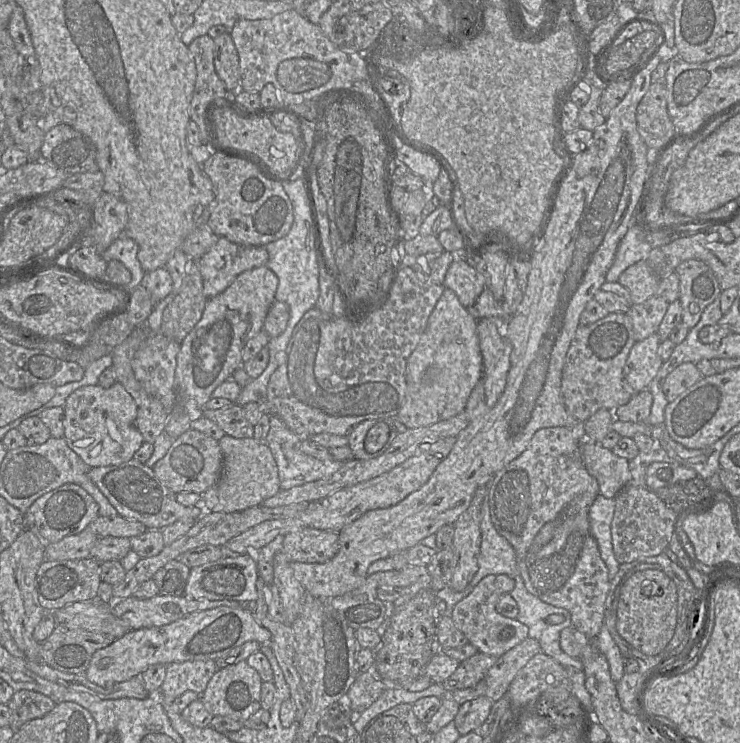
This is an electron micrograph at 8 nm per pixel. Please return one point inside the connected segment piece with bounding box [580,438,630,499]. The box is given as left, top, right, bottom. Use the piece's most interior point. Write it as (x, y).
(612, 472)

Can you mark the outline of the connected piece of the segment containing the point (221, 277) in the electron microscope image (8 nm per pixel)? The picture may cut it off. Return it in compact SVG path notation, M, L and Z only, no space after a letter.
M220 237L198 261L204 295L207 299L219 295L239 274L266 266L268 258L268 252L263 246L240 245Z

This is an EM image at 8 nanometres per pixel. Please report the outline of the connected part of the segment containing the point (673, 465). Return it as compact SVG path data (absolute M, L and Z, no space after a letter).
M653 462L647 466L646 487L651 491L655 491L697 476L695 470L676 462Z

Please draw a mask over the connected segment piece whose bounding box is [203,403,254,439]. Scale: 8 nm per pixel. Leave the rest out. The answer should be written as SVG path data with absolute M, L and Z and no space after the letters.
M237 403L221 409L205 409L203 417L212 420L229 436L253 438L254 426L245 418L243 407Z

